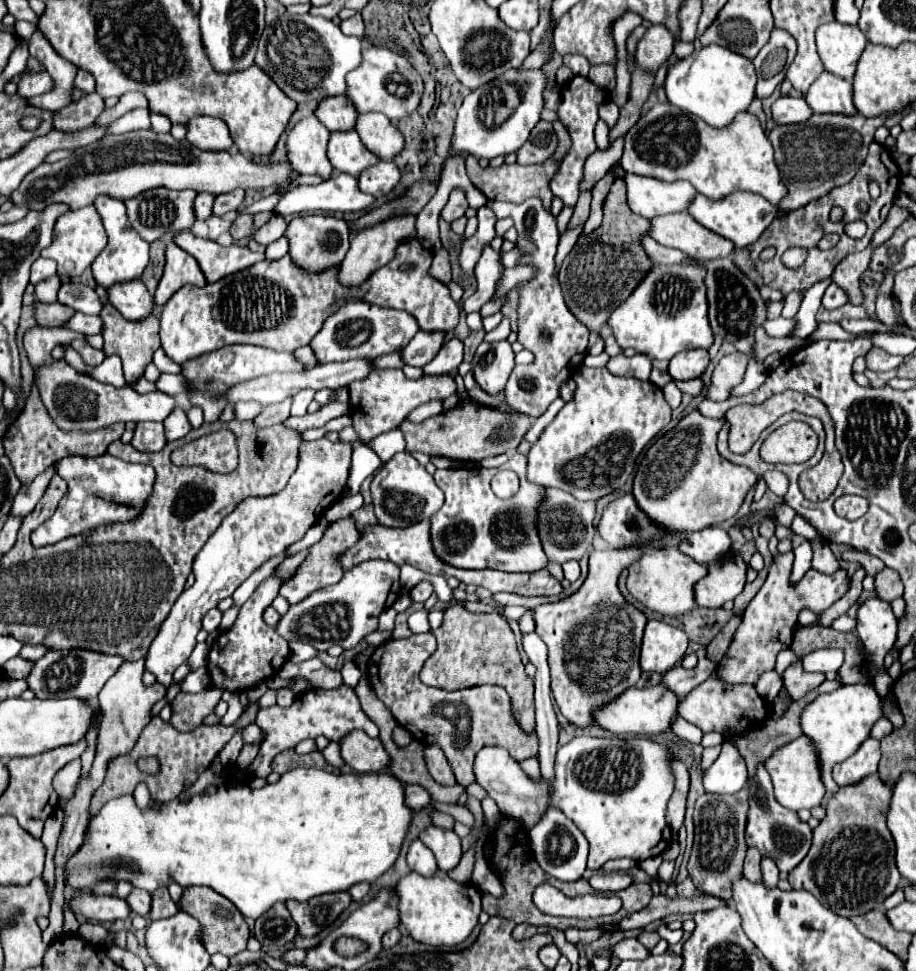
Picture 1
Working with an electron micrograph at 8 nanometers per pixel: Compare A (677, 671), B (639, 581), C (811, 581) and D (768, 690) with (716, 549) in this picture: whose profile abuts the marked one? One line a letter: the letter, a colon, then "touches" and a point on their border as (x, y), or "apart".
A: apart
B: touches (689, 557)
C: apart
D: apart

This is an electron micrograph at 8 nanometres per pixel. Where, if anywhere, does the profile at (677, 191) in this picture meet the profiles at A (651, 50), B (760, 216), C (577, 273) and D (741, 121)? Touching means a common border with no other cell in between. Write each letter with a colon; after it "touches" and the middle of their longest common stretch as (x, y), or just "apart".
A: apart
B: touches (690, 201)
C: touches (629, 207)
D: touches (664, 180)

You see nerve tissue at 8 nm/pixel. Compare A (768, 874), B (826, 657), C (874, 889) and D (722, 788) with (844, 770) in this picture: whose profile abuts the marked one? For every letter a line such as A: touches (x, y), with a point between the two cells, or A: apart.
A: apart
B: apart
C: touches (858, 780)
D: apart

